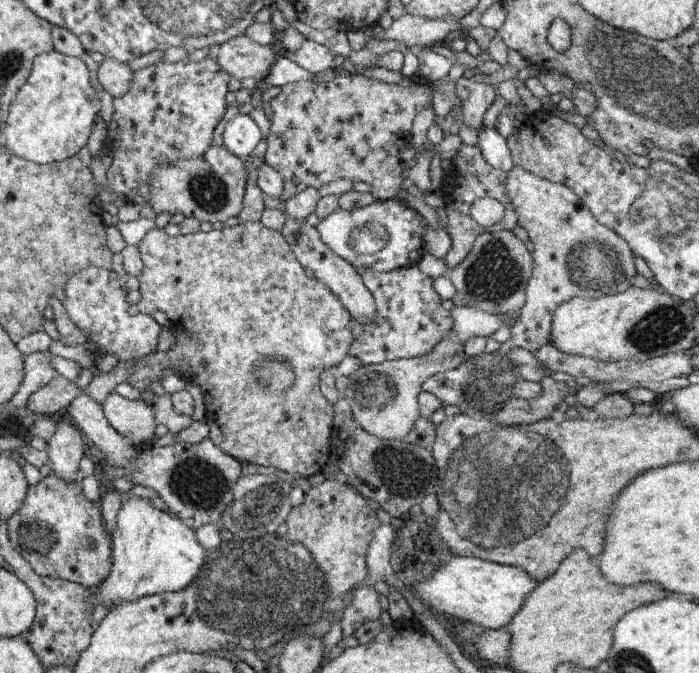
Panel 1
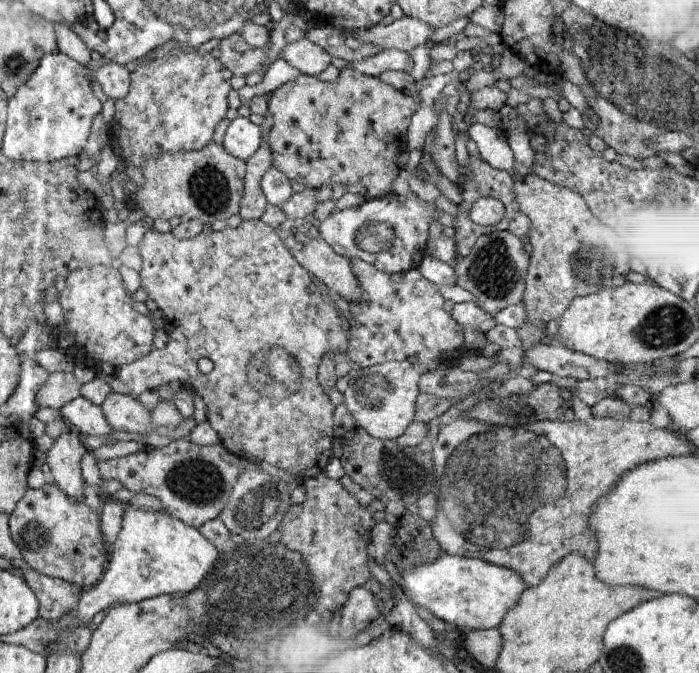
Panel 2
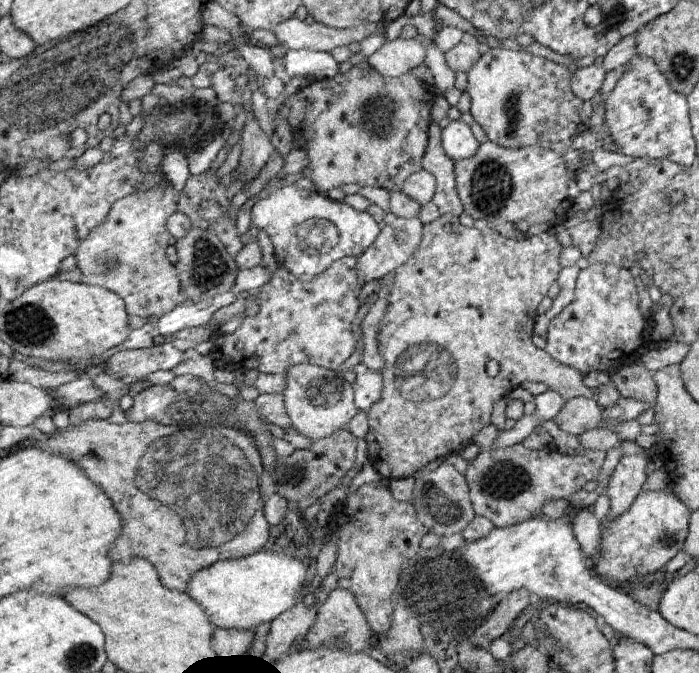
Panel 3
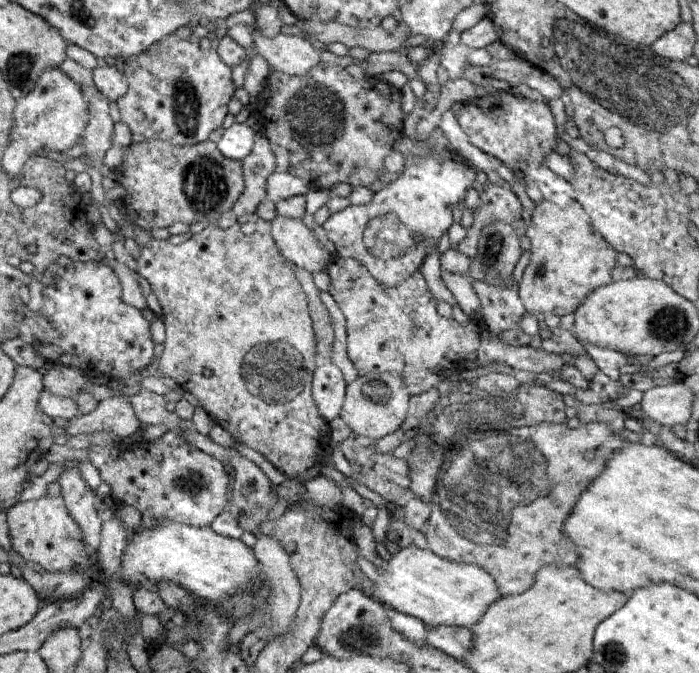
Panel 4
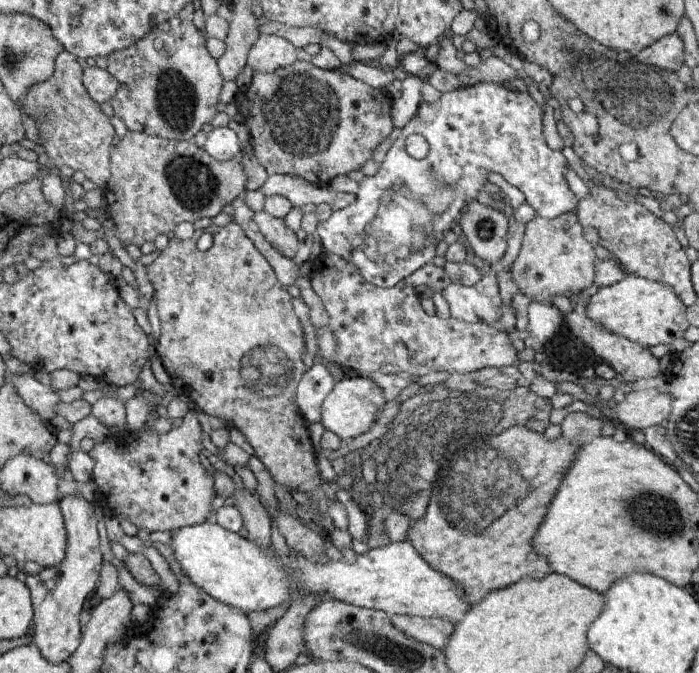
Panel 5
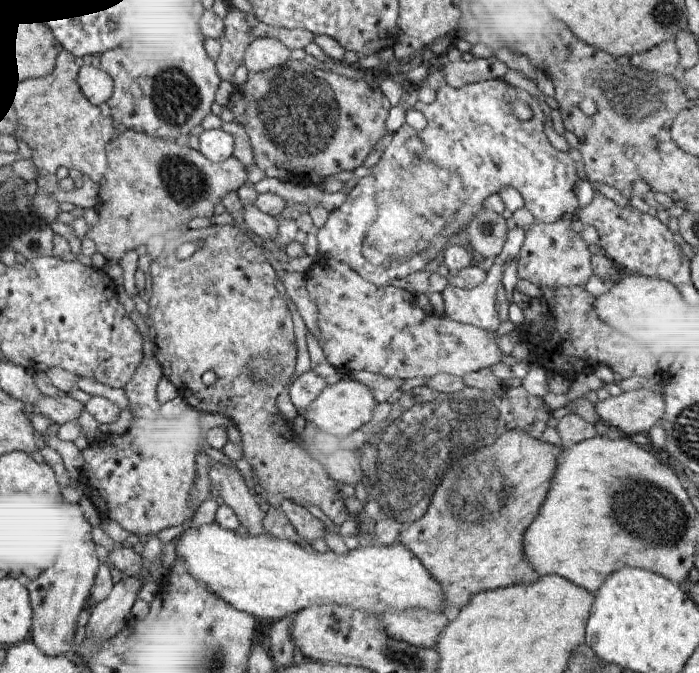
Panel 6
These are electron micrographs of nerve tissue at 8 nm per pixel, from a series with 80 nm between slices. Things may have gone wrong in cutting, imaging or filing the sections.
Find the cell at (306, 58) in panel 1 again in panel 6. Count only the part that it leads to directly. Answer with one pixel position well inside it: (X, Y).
(264, 55)

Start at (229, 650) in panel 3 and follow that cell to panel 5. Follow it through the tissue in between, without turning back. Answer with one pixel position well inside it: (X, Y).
(435, 631)

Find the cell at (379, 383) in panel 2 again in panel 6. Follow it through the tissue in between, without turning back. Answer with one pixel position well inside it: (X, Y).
(342, 409)

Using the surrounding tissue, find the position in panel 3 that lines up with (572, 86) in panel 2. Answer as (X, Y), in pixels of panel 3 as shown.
(126, 86)

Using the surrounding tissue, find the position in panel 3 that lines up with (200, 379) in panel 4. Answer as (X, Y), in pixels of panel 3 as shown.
(498, 379)

